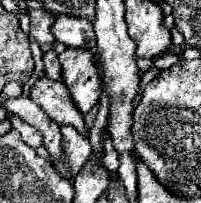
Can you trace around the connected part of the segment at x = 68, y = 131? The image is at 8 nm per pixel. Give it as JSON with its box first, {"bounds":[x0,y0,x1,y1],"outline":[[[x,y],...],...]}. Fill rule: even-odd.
{"bounds":[55,124,93,178],"outline":[[[61,124],[61,134],[63,134],[65,162],[55,164],[55,168],[63,178],[75,178],[75,174],[81,170],[81,164],[91,156],[93,148],[89,138],[77,132],[73,126]]]}

